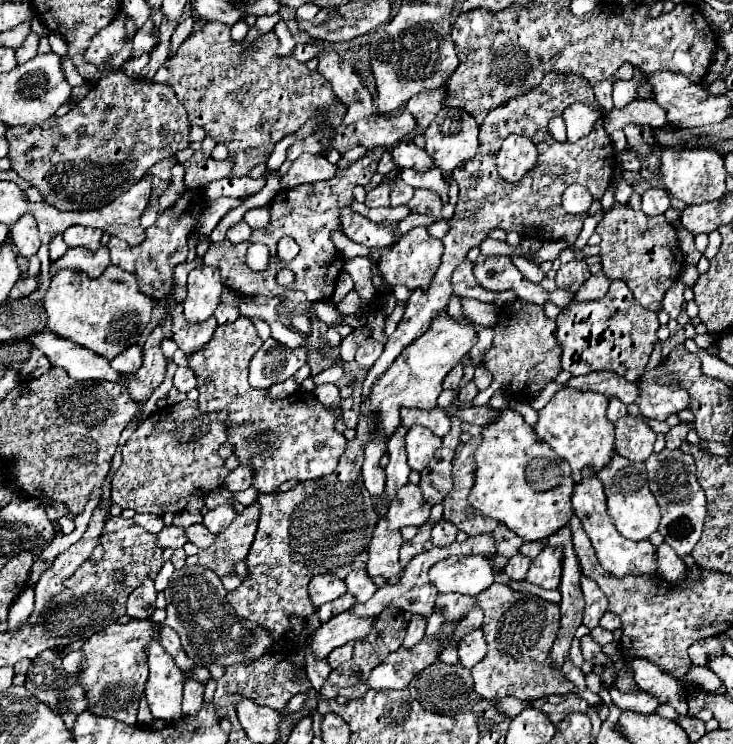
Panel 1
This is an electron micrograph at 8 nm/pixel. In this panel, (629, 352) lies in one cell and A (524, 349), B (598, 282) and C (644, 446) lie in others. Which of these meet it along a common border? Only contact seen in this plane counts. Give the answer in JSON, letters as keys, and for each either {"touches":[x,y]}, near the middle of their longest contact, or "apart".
{"A":{"touches":[559,345]},"B":{"touches":[596,299]},"C":"apart"}

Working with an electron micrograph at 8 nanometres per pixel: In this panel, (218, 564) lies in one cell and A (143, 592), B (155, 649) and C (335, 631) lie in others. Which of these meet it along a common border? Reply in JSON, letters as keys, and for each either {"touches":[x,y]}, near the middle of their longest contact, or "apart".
{"A":"apart","B":"apart","C":"apart"}

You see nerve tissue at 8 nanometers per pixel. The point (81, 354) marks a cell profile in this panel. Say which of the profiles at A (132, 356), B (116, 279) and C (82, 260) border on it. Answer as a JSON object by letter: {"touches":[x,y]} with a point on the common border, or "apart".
{"A":{"touches":[115,370]},"B":{"touches":[79,345]},"C":"apart"}

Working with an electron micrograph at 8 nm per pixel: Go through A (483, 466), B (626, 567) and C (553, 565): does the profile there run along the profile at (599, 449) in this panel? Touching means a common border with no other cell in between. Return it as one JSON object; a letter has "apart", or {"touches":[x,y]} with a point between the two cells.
{"A":{"touches":[555,453]},"B":{"touches":[582,474]},"C":"apart"}

